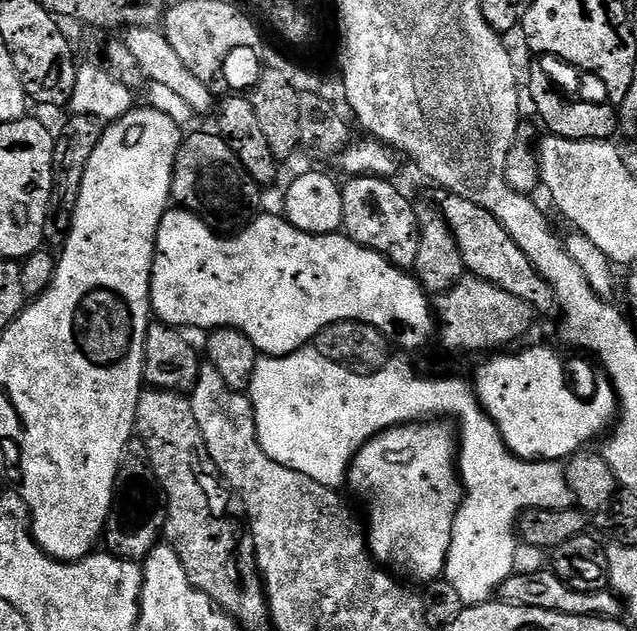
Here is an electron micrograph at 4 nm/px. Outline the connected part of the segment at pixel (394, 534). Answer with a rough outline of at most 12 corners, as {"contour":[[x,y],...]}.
{"contour":[[448,421],[392,426],[353,457],[369,553],[440,579],[463,497]]}

